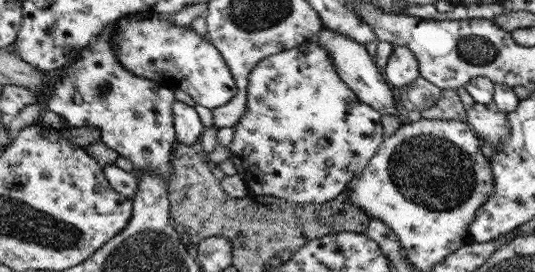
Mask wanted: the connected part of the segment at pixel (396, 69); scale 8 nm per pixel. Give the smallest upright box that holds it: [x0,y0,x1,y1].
[382,45,419,91]

